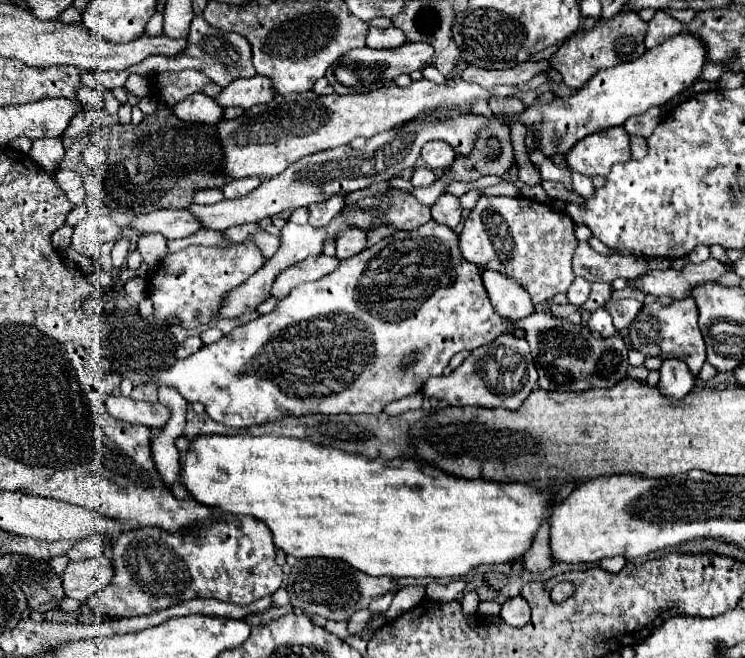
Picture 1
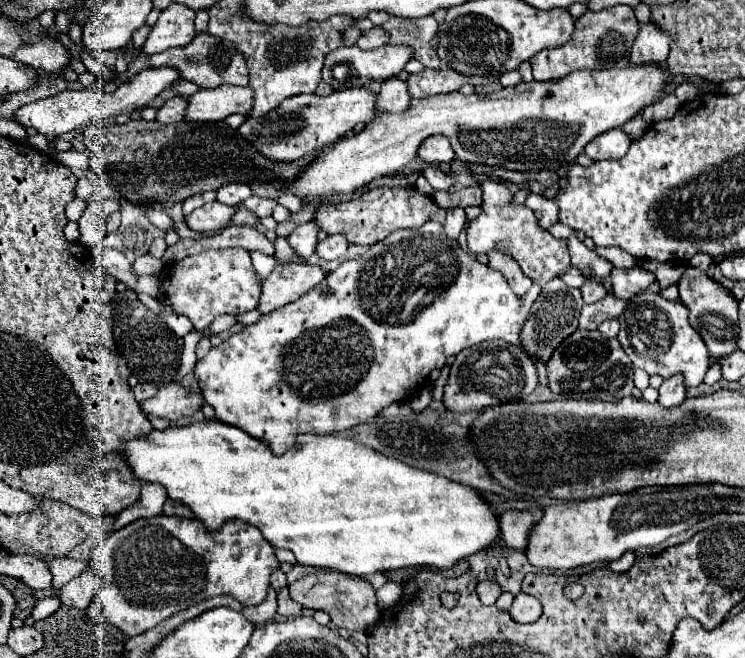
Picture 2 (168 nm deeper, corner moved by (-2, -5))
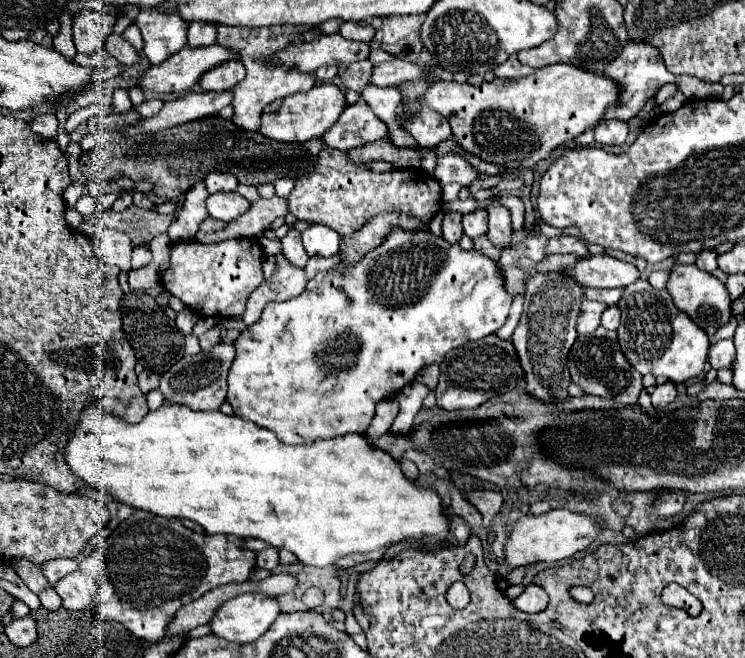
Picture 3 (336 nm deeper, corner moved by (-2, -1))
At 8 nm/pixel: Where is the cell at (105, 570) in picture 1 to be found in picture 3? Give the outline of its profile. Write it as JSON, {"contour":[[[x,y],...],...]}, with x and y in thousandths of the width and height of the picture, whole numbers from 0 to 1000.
{"contour":[[[97,869],[75,884],[75,900],[83,909],[83,921],[91,927],[113,927],[123,918],[129,888],[110,869]]]}

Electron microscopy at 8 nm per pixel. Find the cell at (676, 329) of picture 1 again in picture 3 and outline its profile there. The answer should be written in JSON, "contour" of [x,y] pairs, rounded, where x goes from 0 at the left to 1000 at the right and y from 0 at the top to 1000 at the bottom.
{"contour":[[[859,422],[854,432],[838,438],[830,468],[835,474],[835,489],[830,498],[835,535],[859,568],[894,571],[907,584],[945,568],[953,529],[950,511],[907,468],[894,441],[881,441],[870,432],[870,426]]]}

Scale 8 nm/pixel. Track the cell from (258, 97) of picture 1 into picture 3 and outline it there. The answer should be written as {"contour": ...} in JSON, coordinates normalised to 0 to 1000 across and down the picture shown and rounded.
{"contour":[[[252,140],[236,152],[220,158],[220,170],[207,179],[191,179],[166,198],[169,207],[185,201],[212,201],[239,188],[250,188],[274,176],[293,173],[301,161],[311,158],[311,140]]]}

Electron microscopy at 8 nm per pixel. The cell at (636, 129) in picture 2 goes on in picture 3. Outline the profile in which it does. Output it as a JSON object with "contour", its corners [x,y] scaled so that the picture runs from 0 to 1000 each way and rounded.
{"contour":[[[846,61],[840,67],[840,76],[821,97],[816,97],[816,106],[811,106],[811,112],[824,119],[835,134],[832,158],[821,170],[816,170],[816,176],[811,176],[811,179],[835,182],[835,185],[843,185],[846,179],[851,179],[862,167],[862,161],[886,137],[886,131],[891,131],[897,125],[907,128],[907,122],[910,122],[910,116],[905,116],[894,106],[891,91],[886,88],[886,79],[881,70],[864,67],[864,64],[851,64],[851,61]]]}

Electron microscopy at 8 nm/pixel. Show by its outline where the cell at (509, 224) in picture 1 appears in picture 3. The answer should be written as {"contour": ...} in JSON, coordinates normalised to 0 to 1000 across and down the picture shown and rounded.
{"contour":[[[650,319],[631,322],[620,331],[620,343],[623,343],[623,356],[634,365],[642,359],[650,359],[655,350],[655,325]]]}

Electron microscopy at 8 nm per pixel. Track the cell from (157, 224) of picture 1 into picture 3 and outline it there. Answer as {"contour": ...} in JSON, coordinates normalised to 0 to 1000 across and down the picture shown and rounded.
{"contour":[[[311,292],[311,295],[282,295],[277,301],[279,328],[287,331],[287,334],[311,337],[322,325],[328,325],[333,316],[336,316],[336,307],[330,301],[325,301],[319,292]]]}

